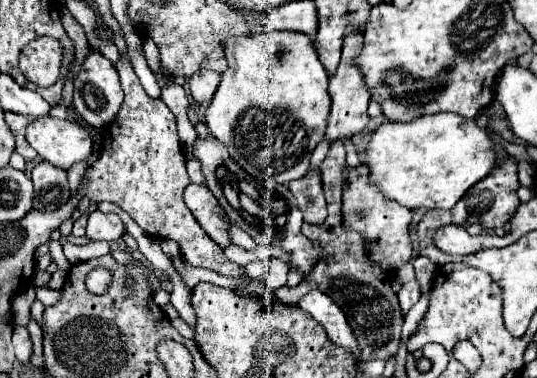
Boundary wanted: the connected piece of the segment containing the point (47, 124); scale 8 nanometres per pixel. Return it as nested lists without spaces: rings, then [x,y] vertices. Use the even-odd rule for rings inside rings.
[[[51,116],[37,118],[27,126],[27,142],[45,162],[61,170],[69,170],[73,164],[87,160],[93,150],[87,130],[75,122]]]

